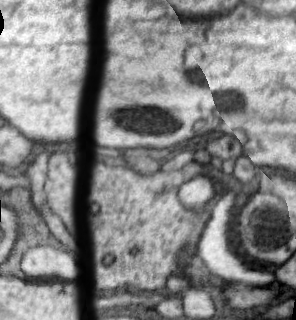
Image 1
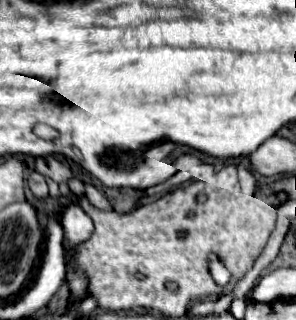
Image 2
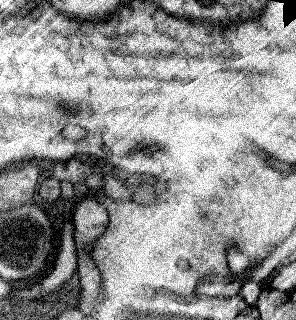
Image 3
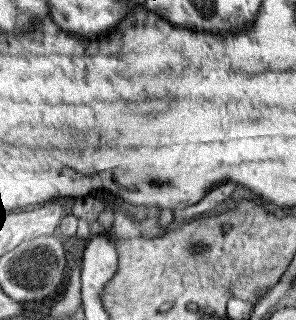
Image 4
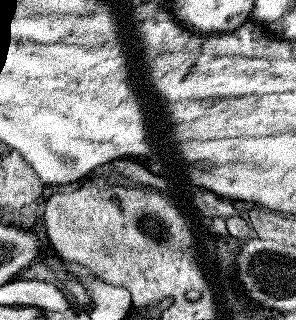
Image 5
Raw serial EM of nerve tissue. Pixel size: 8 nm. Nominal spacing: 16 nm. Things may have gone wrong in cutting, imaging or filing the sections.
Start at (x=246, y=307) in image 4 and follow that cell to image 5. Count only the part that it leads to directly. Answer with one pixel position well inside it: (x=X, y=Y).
(x=112, y=303)

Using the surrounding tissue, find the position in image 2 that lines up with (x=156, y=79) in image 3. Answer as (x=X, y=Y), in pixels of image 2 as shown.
(x=137, y=49)

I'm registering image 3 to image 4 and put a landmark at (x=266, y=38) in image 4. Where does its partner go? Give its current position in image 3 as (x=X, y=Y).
(x=275, y=25)

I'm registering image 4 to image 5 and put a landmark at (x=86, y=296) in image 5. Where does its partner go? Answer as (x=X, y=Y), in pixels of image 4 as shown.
(x=256, y=314)

